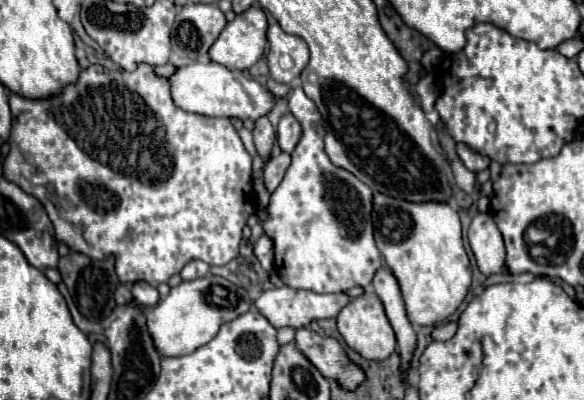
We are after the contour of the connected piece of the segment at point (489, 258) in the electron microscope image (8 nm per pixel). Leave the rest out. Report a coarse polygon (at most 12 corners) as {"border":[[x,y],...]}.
{"border":[[490,213],[468,241],[484,275],[504,273],[504,241]]}

